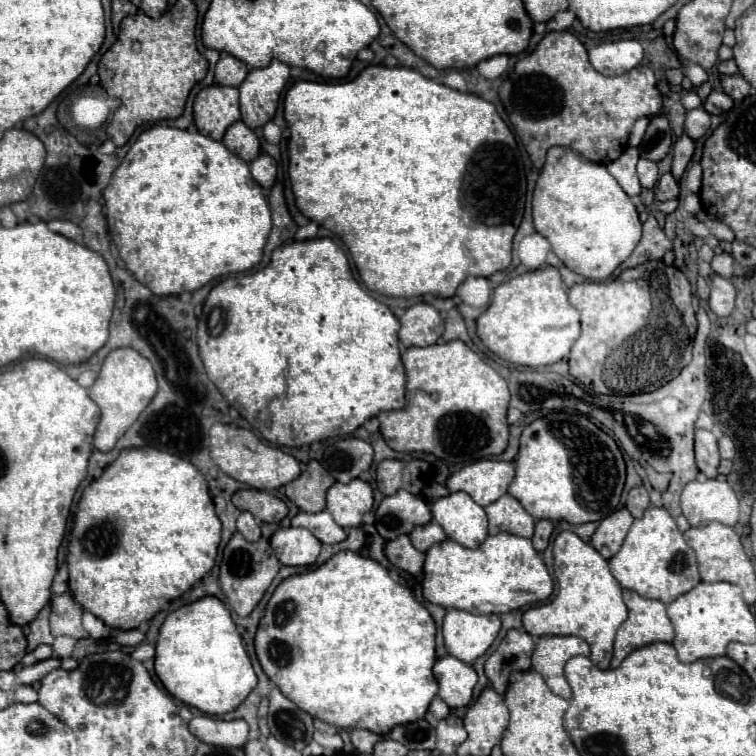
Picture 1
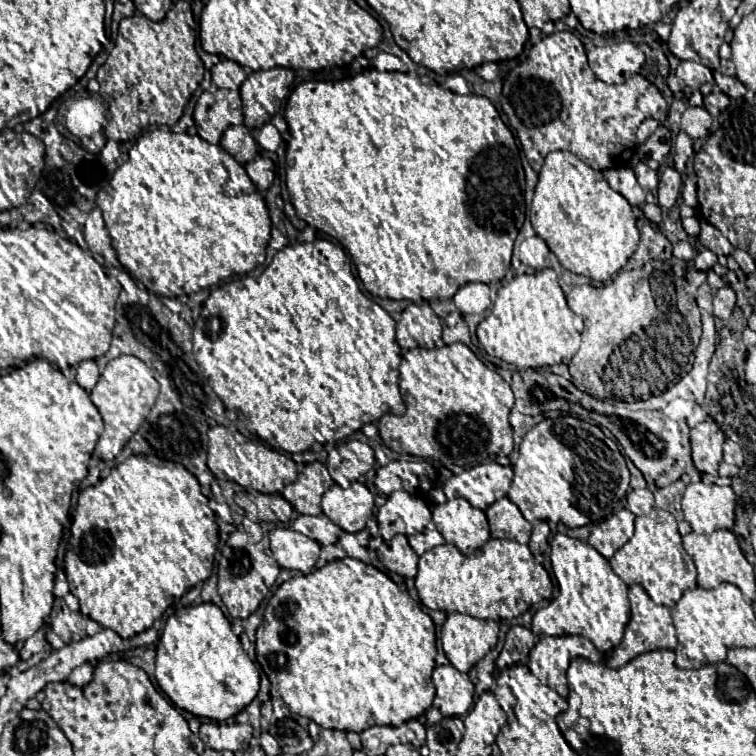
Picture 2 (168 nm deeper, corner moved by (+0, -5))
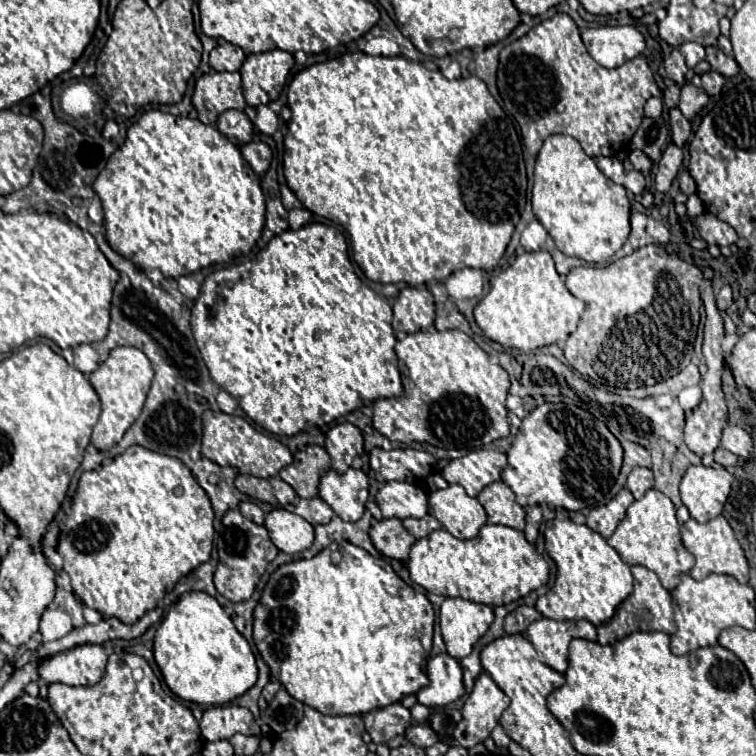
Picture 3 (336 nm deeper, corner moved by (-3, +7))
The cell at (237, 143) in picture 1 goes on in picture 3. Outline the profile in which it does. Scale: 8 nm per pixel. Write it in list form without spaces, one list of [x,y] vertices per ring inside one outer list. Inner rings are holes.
[[[243,110],[221,112],[215,124],[219,132],[223,132],[235,146],[243,146],[253,140],[253,124]]]

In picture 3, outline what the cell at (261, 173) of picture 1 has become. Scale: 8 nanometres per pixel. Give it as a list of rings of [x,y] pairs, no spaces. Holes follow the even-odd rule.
[[[253,140],[251,144],[243,144],[241,152],[243,152],[243,158],[249,162],[249,166],[255,170],[255,174],[263,176],[267,172],[271,162],[271,148],[265,142]]]

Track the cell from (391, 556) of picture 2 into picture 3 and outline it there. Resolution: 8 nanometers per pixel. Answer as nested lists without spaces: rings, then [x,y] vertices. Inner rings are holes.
[[[383,518],[371,526],[369,536],[373,532],[373,546],[385,556],[395,560],[407,560],[409,548],[415,542],[415,538],[403,528],[403,522],[399,518]]]

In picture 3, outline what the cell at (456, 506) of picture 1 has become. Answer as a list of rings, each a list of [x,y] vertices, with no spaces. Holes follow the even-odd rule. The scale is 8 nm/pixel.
[[[449,484],[445,490],[431,492],[429,506],[445,530],[461,540],[475,538],[481,526],[487,524],[487,516],[479,500],[467,496],[459,484]]]

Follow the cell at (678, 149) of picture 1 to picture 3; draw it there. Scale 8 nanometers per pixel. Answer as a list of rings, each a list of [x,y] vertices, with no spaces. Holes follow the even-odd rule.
[[[679,108],[669,110],[669,126],[671,126],[671,138],[677,146],[683,146],[691,134],[689,120],[679,112]]]

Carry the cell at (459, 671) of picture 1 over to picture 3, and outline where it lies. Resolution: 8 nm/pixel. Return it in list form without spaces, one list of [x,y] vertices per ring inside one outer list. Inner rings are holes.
[[[437,654],[429,658],[427,678],[429,684],[415,694],[417,702],[427,708],[447,706],[465,694],[463,670],[459,662],[449,654]]]

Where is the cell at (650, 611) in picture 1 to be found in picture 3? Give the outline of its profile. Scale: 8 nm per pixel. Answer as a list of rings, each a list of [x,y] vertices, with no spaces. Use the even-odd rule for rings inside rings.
[[[631,566],[631,572],[633,572],[633,578],[635,578],[635,588],[617,606],[613,618],[607,624],[597,626],[597,642],[599,644],[609,644],[611,640],[621,640],[631,632],[649,632],[649,630],[659,630],[659,632],[665,632],[665,634],[675,632],[671,594],[661,586],[657,574],[651,572],[645,566]]]

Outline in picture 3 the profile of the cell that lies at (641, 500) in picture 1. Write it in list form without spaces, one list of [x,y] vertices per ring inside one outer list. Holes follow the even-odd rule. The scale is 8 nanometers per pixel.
[[[633,468],[627,478],[627,488],[639,500],[649,488],[653,488],[653,472],[649,468]]]

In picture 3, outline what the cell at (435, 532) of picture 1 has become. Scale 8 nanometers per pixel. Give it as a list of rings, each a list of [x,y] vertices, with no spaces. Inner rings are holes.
[[[427,514],[423,518],[405,518],[403,520],[403,526],[415,538],[423,538],[423,536],[429,536],[433,530],[439,530],[441,528],[441,522],[435,516]]]

